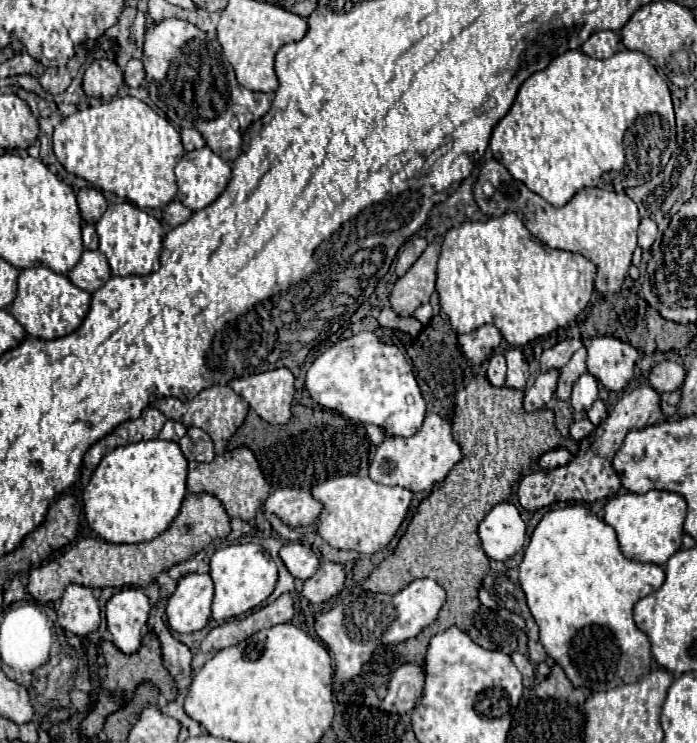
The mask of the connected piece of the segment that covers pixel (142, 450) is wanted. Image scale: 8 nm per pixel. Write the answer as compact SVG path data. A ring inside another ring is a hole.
M146 440L118 446L94 470L82 500L88 526L106 542L136 544L162 534L176 518L186 496L188 462L176 442Z

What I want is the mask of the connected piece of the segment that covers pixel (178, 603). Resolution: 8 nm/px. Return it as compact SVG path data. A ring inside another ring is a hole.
M186 574L168 600L166 614L174 632L202 630L210 618L214 584L210 574Z

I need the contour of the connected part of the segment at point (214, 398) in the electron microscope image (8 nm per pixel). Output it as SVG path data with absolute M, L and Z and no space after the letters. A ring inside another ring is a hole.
M212 386L212 388L206 388L202 390L190 404L184 406L184 410L176 410L176 400L178 398L162 398L156 402L156 408L170 420L180 420L184 422L186 426L196 426L204 432L210 434L212 442L214 442L214 452L216 454L222 454L224 448L226 448L226 442L228 438L240 428L240 424L244 422L246 418L246 412L248 412L248 404L230 388L230 386Z

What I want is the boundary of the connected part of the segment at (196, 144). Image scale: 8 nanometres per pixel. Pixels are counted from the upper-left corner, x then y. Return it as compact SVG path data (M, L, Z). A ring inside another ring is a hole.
M184 128L184 130L180 130L180 136L182 136L182 144L184 144L186 152L204 146L204 138L196 128Z

